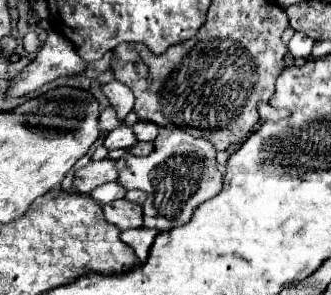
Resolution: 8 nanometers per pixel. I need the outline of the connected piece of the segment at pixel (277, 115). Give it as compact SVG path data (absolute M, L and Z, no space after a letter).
M261 102L257 108L259 115L263 120L278 121L287 116L290 116L291 114L291 112L287 109L279 110L273 108L270 104L265 104L265 102Z

